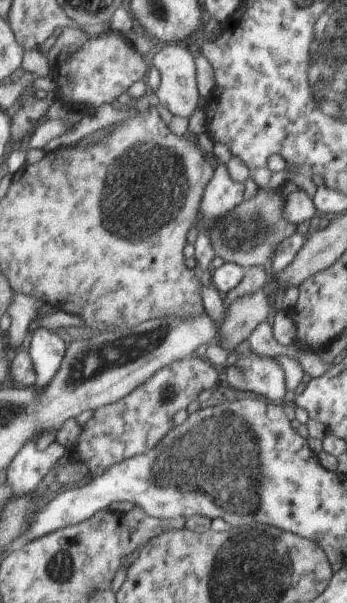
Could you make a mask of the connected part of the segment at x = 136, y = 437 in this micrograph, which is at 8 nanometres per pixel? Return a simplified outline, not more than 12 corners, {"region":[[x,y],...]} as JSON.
{"region":[[194,353],[95,409],[66,450],[94,477],[154,449],[216,367]]}

